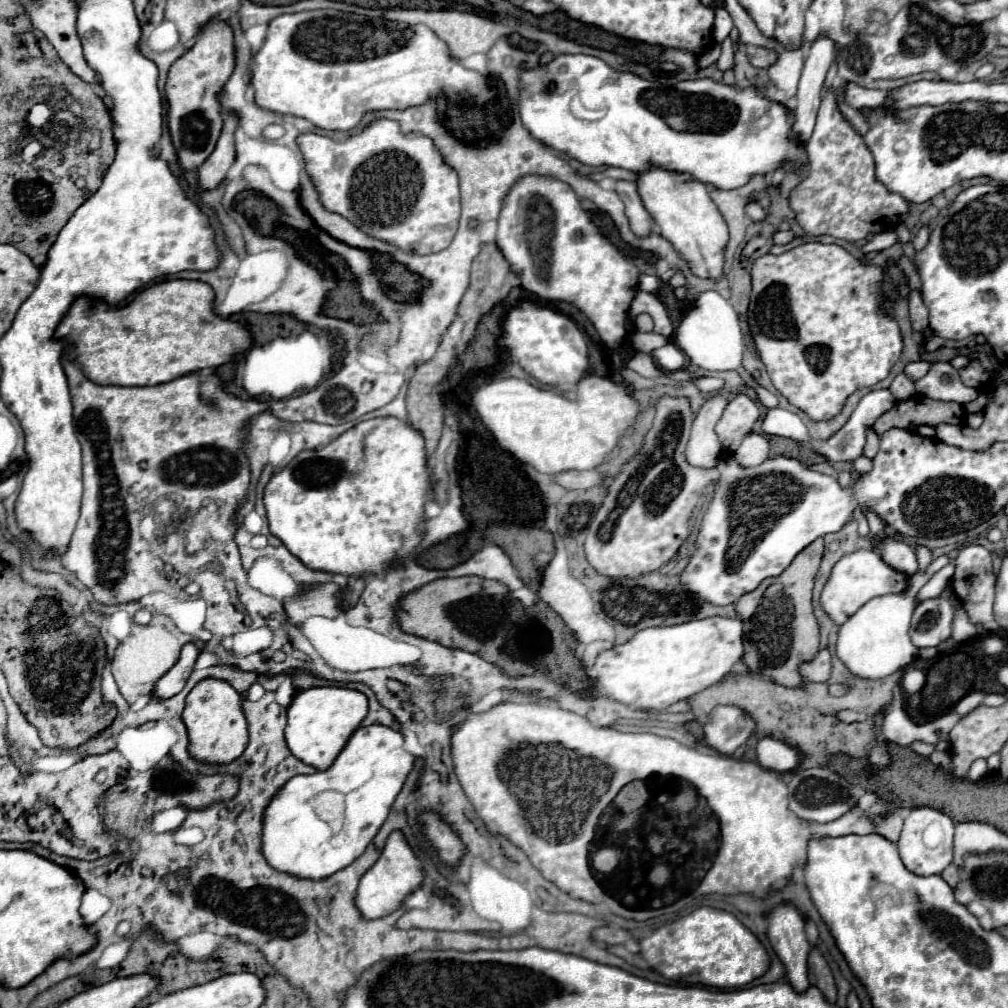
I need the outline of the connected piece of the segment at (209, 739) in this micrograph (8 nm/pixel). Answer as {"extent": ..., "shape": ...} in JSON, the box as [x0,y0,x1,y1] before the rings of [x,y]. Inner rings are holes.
{"extent":[182,680,248,764],"shape":[[[202,680],[186,698],[182,720],[188,728],[188,752],[206,764],[230,764],[238,760],[248,744],[248,728],[242,712],[242,696],[222,680]]]}

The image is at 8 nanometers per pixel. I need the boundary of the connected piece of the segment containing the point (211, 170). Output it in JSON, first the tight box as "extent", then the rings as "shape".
{"extent":[198,114,236,190],"shape":[[[230,114],[224,122],[224,130],[222,136],[216,144],[216,150],[212,152],[212,156],[198,168],[198,188],[202,190],[212,190],[218,184],[224,182],[228,168],[234,164],[236,160],[236,150],[234,150],[234,130],[236,130],[236,116]]]}

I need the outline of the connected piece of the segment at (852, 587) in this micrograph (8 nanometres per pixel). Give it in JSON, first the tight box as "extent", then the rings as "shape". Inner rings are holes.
{"extent":[820,550,908,624],"shape":[[[860,550],[860,552],[852,552],[848,556],[844,556],[842,560],[836,562],[830,580],[822,590],[820,602],[822,602],[822,608],[826,610],[826,614],[836,624],[844,624],[844,620],[848,620],[868,600],[872,600],[876,596],[884,596],[884,594],[902,592],[906,586],[908,586],[908,576],[888,568],[888,564],[884,564],[884,560],[876,552]]]}

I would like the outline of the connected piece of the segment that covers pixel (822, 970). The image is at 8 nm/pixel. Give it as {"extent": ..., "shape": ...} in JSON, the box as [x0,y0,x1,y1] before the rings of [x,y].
{"extent":[808,948,836,1004],"shape":[[[816,948],[808,956],[808,980],[812,986],[816,986],[824,994],[826,1002],[836,1004],[836,986],[834,986],[832,972]]]}

